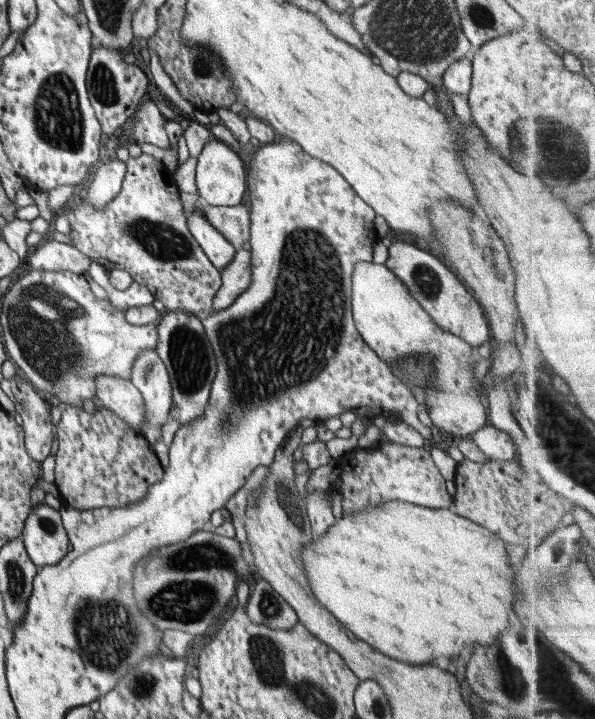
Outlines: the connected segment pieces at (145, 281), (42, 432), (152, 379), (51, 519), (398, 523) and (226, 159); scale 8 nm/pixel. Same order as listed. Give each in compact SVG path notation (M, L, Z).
M142 154L138 158L132 158L127 161L127 172L125 178L123 179L122 187L120 188L119 196L111 200L104 209L96 209L92 207L87 201L87 195L82 194L82 201L76 206L64 206L59 214L63 214L66 217L68 222L72 227L72 233L69 234L70 240L72 240L72 246L76 247L80 252L89 256L94 263L100 265L109 265L111 267L118 268L120 270L125 270L130 274L130 277L133 279L133 282L137 284L142 284L145 288L152 291L156 300L161 300L164 304L166 310L180 310L185 311L186 313L191 313L202 317L203 315L209 316L213 312L213 300L215 299L216 293L220 291L222 287L221 272L209 261L209 258L204 254L204 251L201 249L199 242L192 236L188 225L186 224L186 216L182 206L182 200L180 199L180 191L177 189L177 186L174 184L173 178L170 176L170 172L167 171L166 166L156 160L154 156L148 154Z
M20 373L2 379L2 390L14 402L22 417L28 454L39 463L50 456L54 444L54 424L50 422L51 406L45 397Z
M141 350L132 365L130 380L143 394L146 412L138 430L152 446L161 440L161 428L171 416L173 390L163 360L155 350Z
M47 504L34 506L20 537L38 569L58 564L67 555L71 544L60 511Z
M389 500L379 506L369 506L357 512L343 512L342 517L335 519L335 523L323 536L315 535L315 540L305 544L301 559L307 572L309 585L317 599L332 612L341 624L350 629L356 638L372 645L375 650L392 659L410 664L430 664L431 661L440 657L459 657L462 646L466 644L470 646L494 644L498 636L510 626L508 612L512 612L514 608L514 598L518 594L518 588L514 584L514 570L508 564L506 550L506 545L503 540L500 540L500 535L488 532L480 524L456 514L450 508L426 508L401 500Z
M215 139L208 141L198 154L194 182L200 202L208 204L209 207L240 205L247 185L246 172L239 155L233 148L228 148L226 143Z

